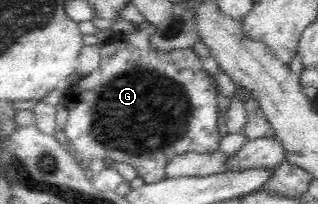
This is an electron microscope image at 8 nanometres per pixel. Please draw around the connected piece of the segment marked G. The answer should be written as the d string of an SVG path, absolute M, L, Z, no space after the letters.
M141 23L136 26L134 31L125 34L114 34L112 41L101 46L100 63L96 69L92 70L87 76L80 78L78 87L72 89L72 101L65 105L68 107L68 119L66 127L63 129L68 142L76 149L77 163L80 168L86 168L93 159L103 159L109 157L110 161L125 161L126 165L134 167L134 173L138 177L142 177L142 181L148 184L162 181L167 177L166 167L175 158L186 154L211 154L219 149L221 142L220 132L218 128L218 101L216 100L216 92L211 76L202 67L200 56L194 51L193 47L179 49L175 53L167 52L164 49L158 49L151 44L156 26L149 23Z

